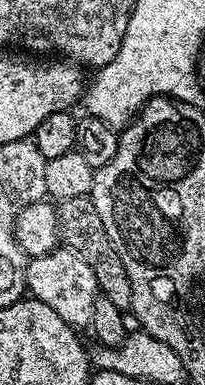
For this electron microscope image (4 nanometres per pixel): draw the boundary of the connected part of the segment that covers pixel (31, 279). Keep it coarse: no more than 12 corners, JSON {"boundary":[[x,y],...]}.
{"boundary":[[78,253],[29,258],[27,290],[87,328],[96,274]]}

